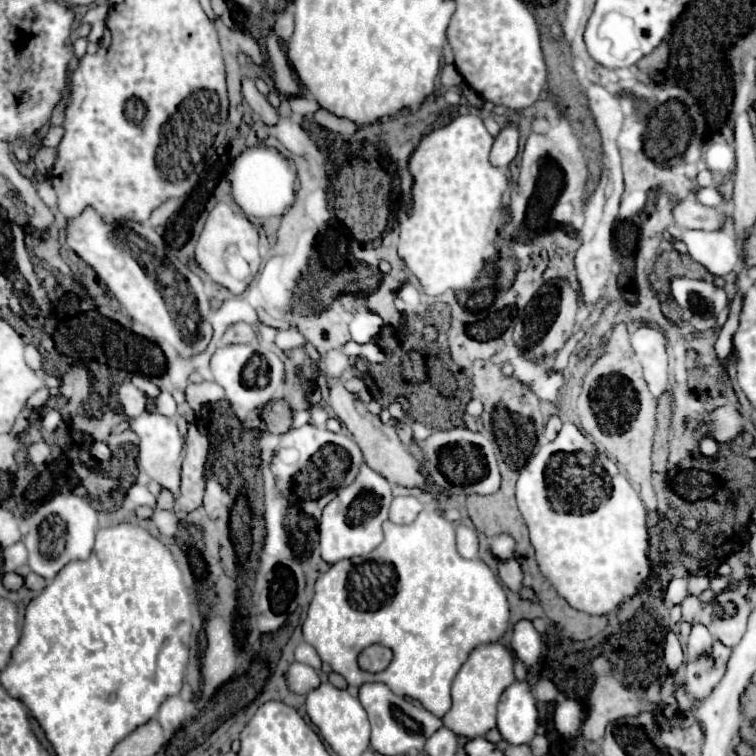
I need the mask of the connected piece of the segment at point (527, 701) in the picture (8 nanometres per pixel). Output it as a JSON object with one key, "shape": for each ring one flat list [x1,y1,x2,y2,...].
{"shape":[[514,681,500,697,498,703,498,731,512,743,528,743,536,735,538,709,536,697,528,681]]}

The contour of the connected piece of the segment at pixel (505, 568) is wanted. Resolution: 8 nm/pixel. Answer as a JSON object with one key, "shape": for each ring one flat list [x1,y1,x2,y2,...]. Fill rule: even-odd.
{"shape":[[518,561,498,563,498,575,508,589,512,589,512,591,522,589,522,569,518,567]]}

